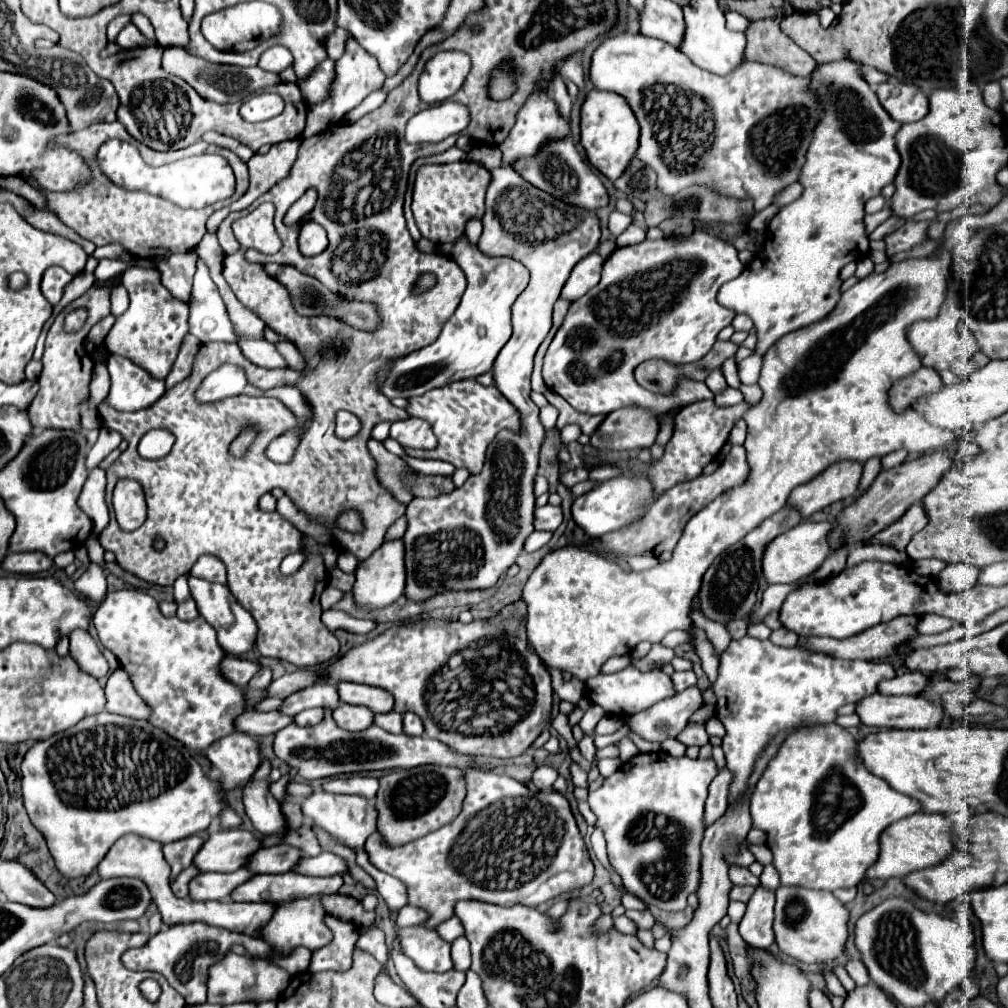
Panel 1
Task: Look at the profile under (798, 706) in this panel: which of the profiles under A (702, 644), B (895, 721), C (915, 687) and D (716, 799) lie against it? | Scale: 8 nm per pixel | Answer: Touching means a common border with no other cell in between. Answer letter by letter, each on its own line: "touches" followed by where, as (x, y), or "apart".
A: touches (718, 670)
B: touches (866, 696)
C: touches (885, 679)
D: touches (730, 782)

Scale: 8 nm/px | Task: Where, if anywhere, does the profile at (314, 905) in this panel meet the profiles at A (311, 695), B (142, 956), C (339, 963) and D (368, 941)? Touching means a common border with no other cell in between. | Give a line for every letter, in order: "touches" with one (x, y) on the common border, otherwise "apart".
A: apart
B: touches (265, 942)
C: touches (330, 931)
D: apart

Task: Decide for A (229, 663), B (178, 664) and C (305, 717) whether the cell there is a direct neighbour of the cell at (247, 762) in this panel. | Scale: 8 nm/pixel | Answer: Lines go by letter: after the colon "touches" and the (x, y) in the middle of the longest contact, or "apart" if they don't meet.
A: apart
B: touches (217, 739)
C: apart

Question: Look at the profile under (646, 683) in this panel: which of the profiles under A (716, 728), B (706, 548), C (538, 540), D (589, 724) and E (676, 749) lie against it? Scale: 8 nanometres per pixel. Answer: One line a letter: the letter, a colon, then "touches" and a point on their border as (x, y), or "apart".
A: apart
B: touches (592, 677)
C: apart
D: touches (600, 707)
E: apart

